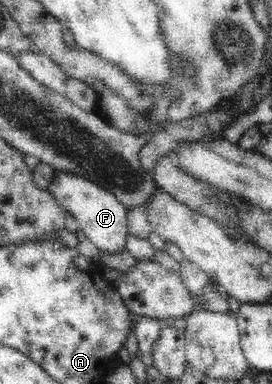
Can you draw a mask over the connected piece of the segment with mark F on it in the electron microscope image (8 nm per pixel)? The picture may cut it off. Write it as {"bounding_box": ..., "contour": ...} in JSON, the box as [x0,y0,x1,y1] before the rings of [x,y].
{"bounding_box":[46,171,128,253],"contour":[[[58,171],[54,182],[46,188],[58,200],[58,204],[66,213],[74,214],[79,223],[79,228],[90,239],[99,251],[106,253],[120,253],[126,249],[128,237],[128,208],[106,188],[102,188],[92,181],[79,175]]]}

